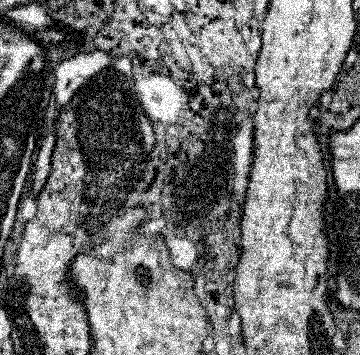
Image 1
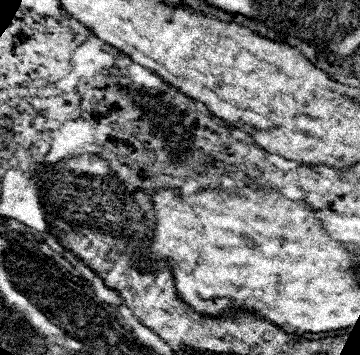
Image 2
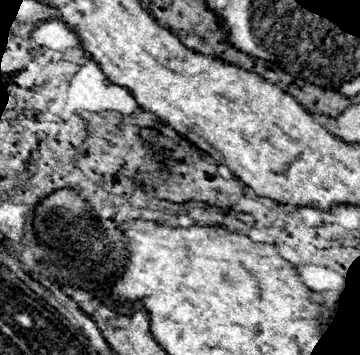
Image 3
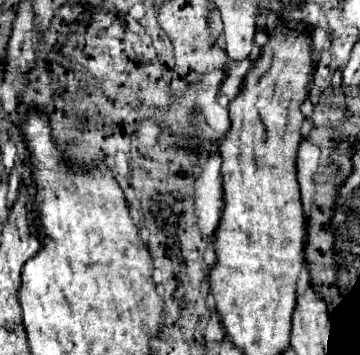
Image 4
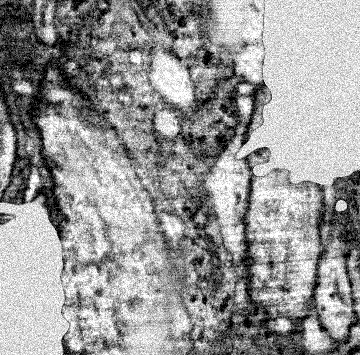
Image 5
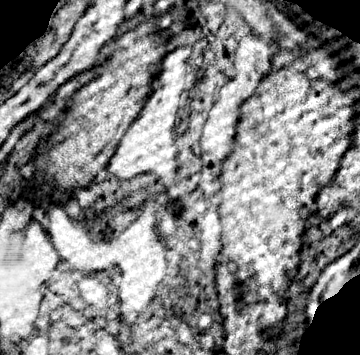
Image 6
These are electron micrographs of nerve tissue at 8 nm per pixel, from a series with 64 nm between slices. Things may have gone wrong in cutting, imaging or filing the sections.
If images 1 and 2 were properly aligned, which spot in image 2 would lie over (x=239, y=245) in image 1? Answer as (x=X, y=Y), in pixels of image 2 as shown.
(x=243, y=130)

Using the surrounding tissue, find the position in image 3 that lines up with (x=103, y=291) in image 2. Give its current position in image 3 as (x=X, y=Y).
(x=82, y=321)

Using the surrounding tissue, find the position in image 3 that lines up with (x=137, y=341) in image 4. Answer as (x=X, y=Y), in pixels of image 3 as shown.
(x=273, y=281)

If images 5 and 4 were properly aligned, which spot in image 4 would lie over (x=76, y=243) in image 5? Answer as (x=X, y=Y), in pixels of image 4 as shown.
(x=52, y=257)

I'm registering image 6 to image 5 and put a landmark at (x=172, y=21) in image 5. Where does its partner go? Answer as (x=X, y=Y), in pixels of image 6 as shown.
(x=106, y=316)

